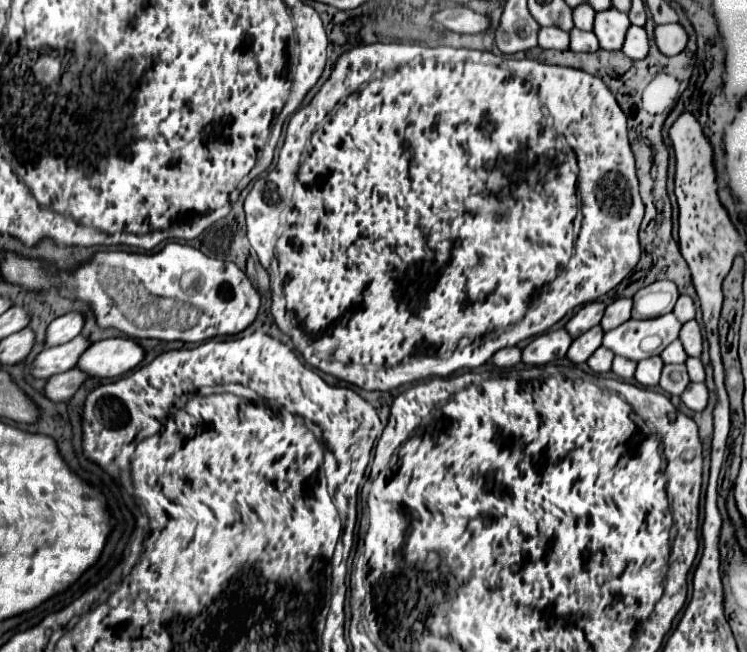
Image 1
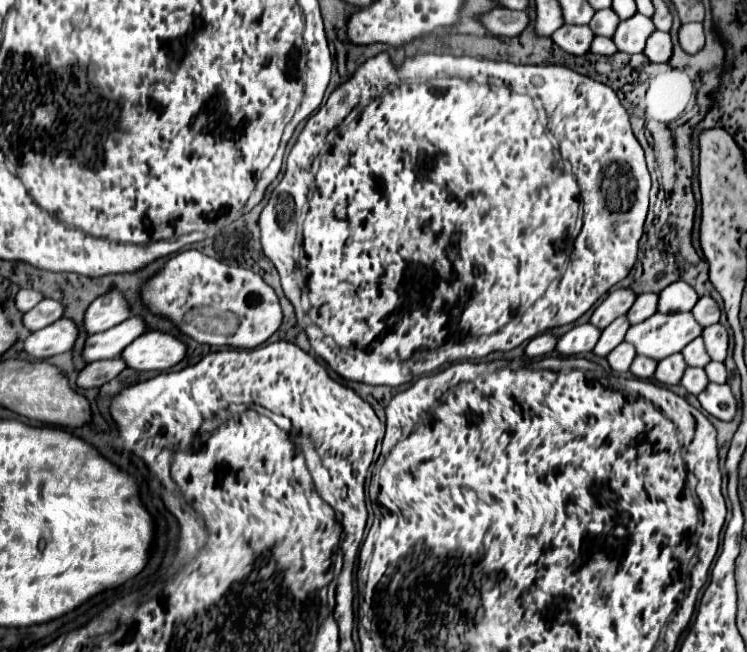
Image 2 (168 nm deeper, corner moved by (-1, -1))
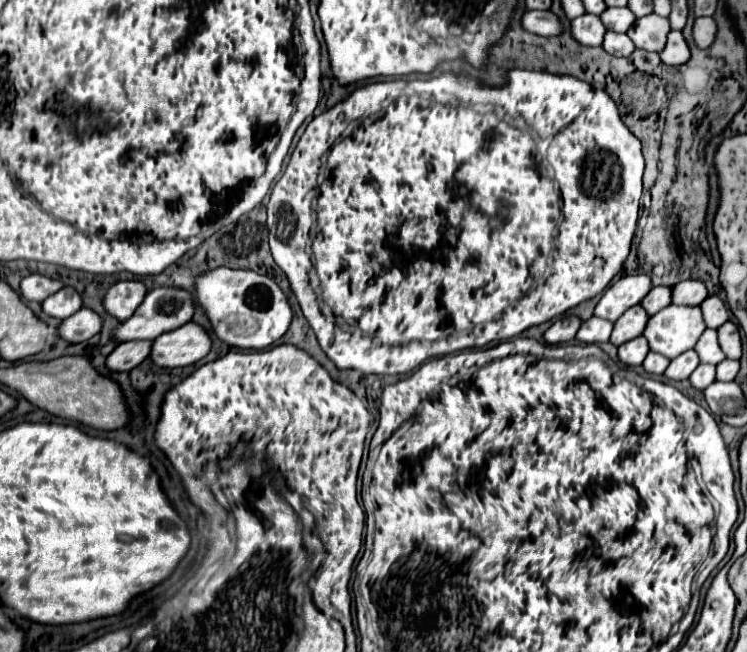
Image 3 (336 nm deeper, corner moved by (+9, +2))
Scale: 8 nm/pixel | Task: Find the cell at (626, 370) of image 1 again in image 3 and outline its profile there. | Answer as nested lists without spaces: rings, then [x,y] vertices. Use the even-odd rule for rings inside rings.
[[[647,353],[645,361],[641,363],[643,369],[647,373],[653,373],[653,375],[661,375],[665,371],[665,367],[669,365],[669,359],[667,357],[661,357],[659,353]]]

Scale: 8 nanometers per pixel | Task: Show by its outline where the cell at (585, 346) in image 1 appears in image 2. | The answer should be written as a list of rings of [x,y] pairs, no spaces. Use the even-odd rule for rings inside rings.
[[[621,316],[619,320],[611,322],[611,324],[603,330],[603,334],[601,334],[597,346],[593,348],[593,352],[599,354],[599,356],[607,356],[607,352],[611,352],[613,348],[617,348],[619,342],[623,342],[623,336],[627,334],[627,328],[629,328],[629,326],[631,326],[631,324],[629,324],[627,316]]]

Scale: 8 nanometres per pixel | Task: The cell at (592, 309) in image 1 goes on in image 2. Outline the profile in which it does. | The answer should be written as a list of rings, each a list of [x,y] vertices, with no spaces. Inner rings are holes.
[[[621,288],[621,290],[613,290],[593,312],[591,316],[591,324],[597,328],[605,328],[607,324],[611,324],[611,320],[623,316],[629,312],[631,304],[635,302],[637,292],[633,292],[631,288]]]

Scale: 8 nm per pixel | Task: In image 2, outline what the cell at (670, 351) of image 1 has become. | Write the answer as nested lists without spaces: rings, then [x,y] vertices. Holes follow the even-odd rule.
[[[695,338],[691,344],[687,344],[683,350],[683,356],[689,366],[705,366],[711,362],[711,358],[707,356],[707,350],[703,348],[703,338]]]

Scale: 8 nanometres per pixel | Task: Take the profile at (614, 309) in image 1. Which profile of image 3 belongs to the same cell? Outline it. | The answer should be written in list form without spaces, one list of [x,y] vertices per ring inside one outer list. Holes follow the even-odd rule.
[[[653,287],[639,303],[647,313],[657,313],[669,305],[669,287]]]

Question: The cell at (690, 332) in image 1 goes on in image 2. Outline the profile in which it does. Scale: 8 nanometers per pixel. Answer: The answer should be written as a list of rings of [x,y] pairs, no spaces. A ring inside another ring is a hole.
[[[713,324],[713,326],[705,328],[703,340],[705,340],[705,348],[707,348],[711,360],[725,362],[725,358],[729,354],[729,330],[727,330],[727,326]]]

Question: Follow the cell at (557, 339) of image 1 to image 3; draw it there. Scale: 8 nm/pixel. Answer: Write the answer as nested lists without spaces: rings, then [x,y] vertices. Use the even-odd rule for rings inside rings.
[[[591,317],[585,323],[581,323],[581,327],[575,335],[575,341],[599,345],[599,343],[605,343],[609,339],[611,329],[613,329],[613,323],[609,323],[605,319],[599,319],[599,317]]]

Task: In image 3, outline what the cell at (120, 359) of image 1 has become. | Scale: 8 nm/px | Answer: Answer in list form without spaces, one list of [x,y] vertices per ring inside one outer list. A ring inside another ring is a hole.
[[[195,323],[181,325],[153,339],[149,359],[159,367],[185,367],[203,359],[211,349],[211,337]]]

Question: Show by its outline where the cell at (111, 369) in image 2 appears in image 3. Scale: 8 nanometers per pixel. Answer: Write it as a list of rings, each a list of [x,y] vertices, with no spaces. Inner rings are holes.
[[[129,341],[119,343],[105,359],[105,367],[109,371],[131,371],[149,355],[151,341]]]

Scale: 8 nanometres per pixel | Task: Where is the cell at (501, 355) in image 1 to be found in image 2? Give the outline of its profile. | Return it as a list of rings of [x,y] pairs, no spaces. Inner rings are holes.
[[[545,332],[543,336],[535,336],[527,348],[525,348],[525,356],[533,358],[533,356],[545,356],[545,354],[551,354],[555,350],[555,344],[557,344],[559,336],[551,334],[551,332]]]

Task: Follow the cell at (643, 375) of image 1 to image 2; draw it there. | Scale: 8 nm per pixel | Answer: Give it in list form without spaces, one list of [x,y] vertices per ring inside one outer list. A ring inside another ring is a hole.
[[[673,354],[665,360],[659,360],[659,366],[655,370],[655,380],[659,380],[661,384],[667,384],[667,386],[673,386],[673,384],[681,382],[685,370],[687,370],[687,362],[683,360],[683,356]]]

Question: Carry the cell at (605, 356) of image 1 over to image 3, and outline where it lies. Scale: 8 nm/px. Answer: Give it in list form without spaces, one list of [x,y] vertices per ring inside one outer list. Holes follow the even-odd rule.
[[[637,337],[633,341],[627,341],[623,345],[617,347],[617,357],[623,365],[629,365],[629,367],[635,367],[635,365],[641,365],[641,361],[645,359],[645,353],[649,353],[649,347],[645,345],[645,339],[643,337]]]

